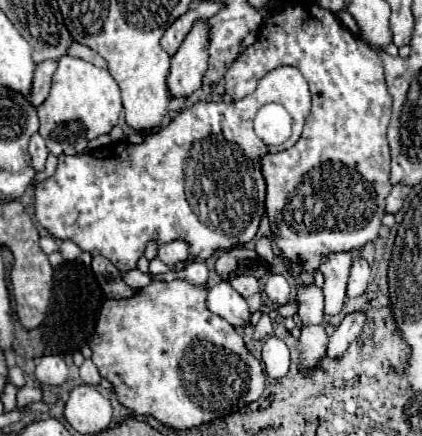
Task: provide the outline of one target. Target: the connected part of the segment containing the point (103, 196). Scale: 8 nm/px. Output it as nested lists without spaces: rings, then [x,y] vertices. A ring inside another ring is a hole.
[[[279,66],[259,80],[253,94],[235,100],[233,104],[197,102],[179,112],[169,126],[147,134],[141,144],[115,142],[83,154],[59,156],[57,172],[35,186],[35,216],[57,240],[73,240],[91,256],[101,254],[109,258],[119,270],[133,270],[149,240],[155,240],[157,244],[183,240],[193,258],[207,260],[219,250],[243,246],[253,240],[265,210],[265,180],[261,176],[259,158],[293,146],[301,136],[309,110],[311,94],[303,74],[295,66]],[[267,102],[283,104],[293,118],[293,136],[281,146],[269,146],[253,134],[253,118]]]

